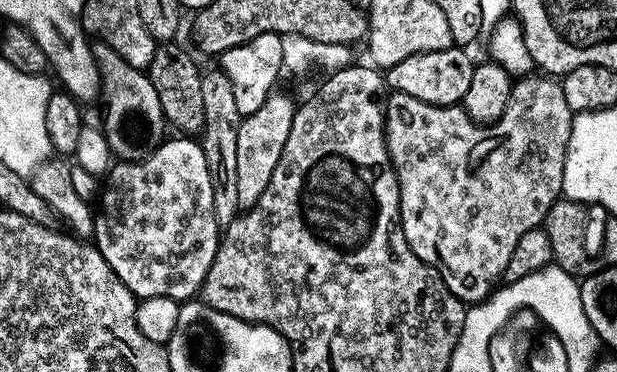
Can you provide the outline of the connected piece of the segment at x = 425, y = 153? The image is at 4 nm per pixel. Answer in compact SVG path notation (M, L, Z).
M528 75L517 80L512 86L512 98L508 101L506 111L492 125L478 125L470 119L463 104L459 105L431 105L422 99L414 99L405 93L395 91L387 94L383 102L384 110L384 139L388 143L388 158L396 169L396 181L400 184L400 222L402 231L406 235L406 243L427 265L435 265L444 274L446 287L465 303L479 303L493 292L491 281L495 277L501 278L510 263L510 255L514 255L514 247L518 247L518 239L526 235L526 231L539 229L543 226L544 216L550 211L555 201L561 200L564 193L566 170L568 167L568 140L572 134L573 111L566 103L563 84L548 75Z

